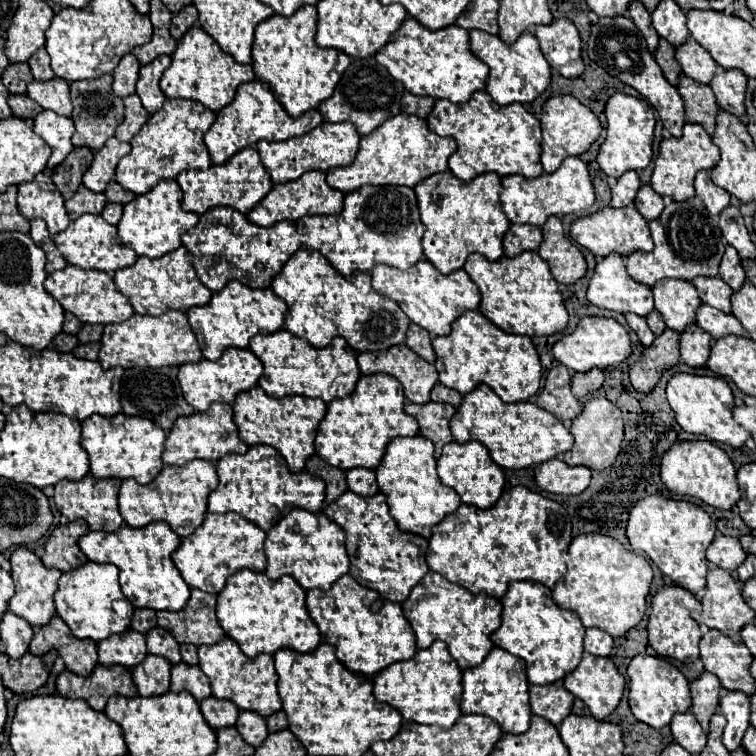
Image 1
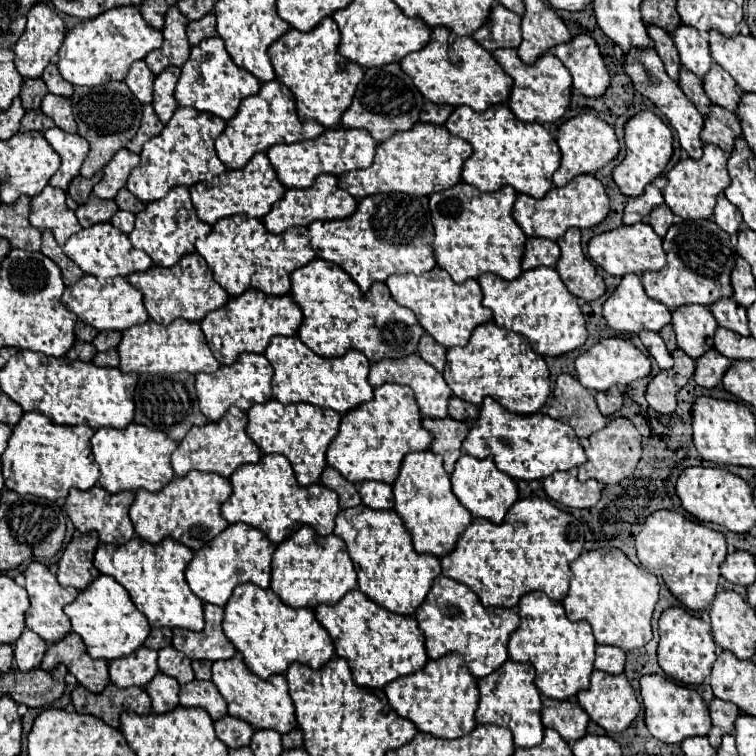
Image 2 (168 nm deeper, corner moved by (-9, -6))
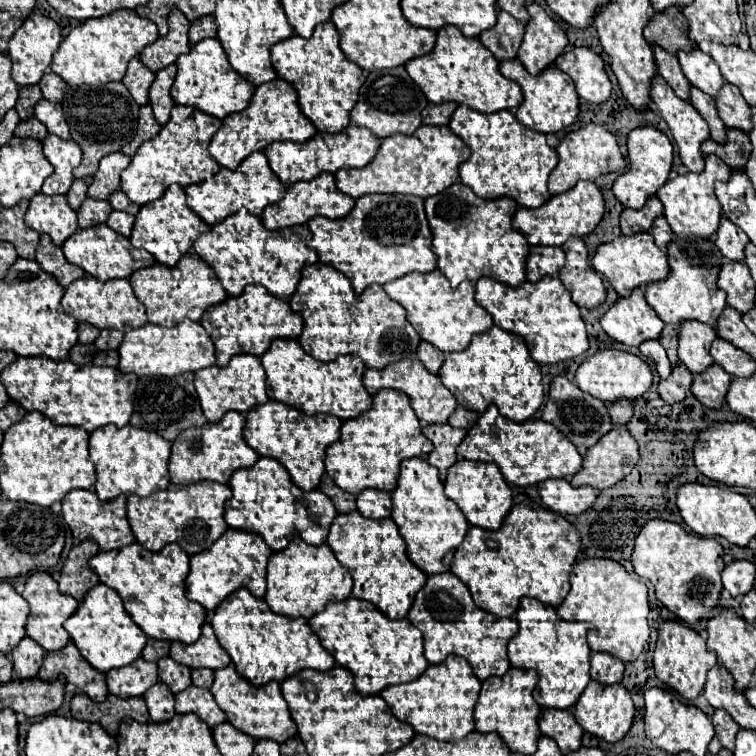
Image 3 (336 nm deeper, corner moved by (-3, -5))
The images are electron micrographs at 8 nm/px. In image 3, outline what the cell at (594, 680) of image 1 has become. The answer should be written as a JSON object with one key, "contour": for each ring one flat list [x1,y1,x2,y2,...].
{"contour":[[598,681,588,683,588,689,584,689,584,693,580,695,580,701,576,703,574,709,576,709,574,717,576,717,578,725,584,731,588,731,588,733,592,733,598,739,608,741,608,743,620,741,628,733,628,729,632,727,632,721,636,715,632,697,624,689,624,685,600,685]]}

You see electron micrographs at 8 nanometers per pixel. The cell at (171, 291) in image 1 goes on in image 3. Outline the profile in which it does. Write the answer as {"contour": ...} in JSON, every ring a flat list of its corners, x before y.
{"contour":[[184,255,176,267,166,267,166,265,152,265,146,269,138,269,136,273,132,273,130,283,134,287,136,297,144,303,146,313,148,313,148,321,162,325,162,327,174,327,178,325,182,319,192,319,192,321,200,321,202,313,210,307,210,305,218,305,222,303,228,293,224,291,222,283,218,281,214,269,204,263,202,259,196,259,194,255]]}

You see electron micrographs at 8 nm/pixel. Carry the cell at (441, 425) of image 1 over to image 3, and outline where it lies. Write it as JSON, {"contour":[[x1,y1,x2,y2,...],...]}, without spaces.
{"contour":[[426,425,422,433,434,443,434,451,428,455,428,463,440,471,440,481,446,479,448,469,456,463,456,447,466,437,464,429,452,429,444,425]]}

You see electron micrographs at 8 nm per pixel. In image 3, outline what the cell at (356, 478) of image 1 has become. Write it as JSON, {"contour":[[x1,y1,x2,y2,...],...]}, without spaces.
{"contour":[[368,489,358,497,358,511,368,519,384,519,392,513,390,493,376,493,376,489]]}

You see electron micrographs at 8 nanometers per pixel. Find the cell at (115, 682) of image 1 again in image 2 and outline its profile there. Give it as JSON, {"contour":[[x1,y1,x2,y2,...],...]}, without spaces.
{"contour":[[108,684,100,694,94,694,84,686,76,686,72,690,72,704,76,712,102,718,106,724,114,728,118,728,118,718,120,718,120,712,124,710,134,710,136,714,152,712,150,698,146,690,140,686,118,688,114,684]]}

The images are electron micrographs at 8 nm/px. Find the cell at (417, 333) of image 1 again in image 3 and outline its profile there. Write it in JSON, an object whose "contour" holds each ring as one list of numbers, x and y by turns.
{"contour":[[422,341,420,347,418,347,418,353,416,353,416,355,418,355,418,359,430,369,430,373,438,375,440,367,442,367,442,363,444,363,444,353,442,353,440,349,436,349,434,345]]}

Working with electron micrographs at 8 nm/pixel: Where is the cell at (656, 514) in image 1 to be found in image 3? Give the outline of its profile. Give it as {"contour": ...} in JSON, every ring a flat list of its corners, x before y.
{"contour":[[652,519,636,537,632,565,636,575,654,585,658,601,686,625,694,625,700,619,710,619,710,611,718,607,724,551,716,539,686,533,678,523,672,521]]}

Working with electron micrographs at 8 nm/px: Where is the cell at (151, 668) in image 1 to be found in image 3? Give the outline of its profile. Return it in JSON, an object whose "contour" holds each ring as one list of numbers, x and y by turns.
{"contour":[[164,683,154,685,152,689,148,689,148,693,144,695,144,701,148,705,148,713,150,719,154,723,162,723,162,721,170,721,176,711,174,711,174,693,164,687]]}

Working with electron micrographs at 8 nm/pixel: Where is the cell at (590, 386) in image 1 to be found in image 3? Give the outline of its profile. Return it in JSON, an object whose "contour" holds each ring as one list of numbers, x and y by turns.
{"contour":[[618,401,616,405,608,405,608,413,610,413,614,425,626,425,632,419,632,403]]}

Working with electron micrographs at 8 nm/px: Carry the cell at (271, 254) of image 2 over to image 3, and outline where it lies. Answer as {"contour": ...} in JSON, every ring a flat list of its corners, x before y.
{"contour":[[230,215,224,221,216,223,208,233,202,233,196,243,194,251,212,265,216,271,222,287,228,295,240,295,246,285,260,283,264,285,272,295,288,299,296,291,300,283,300,271,318,261,316,251,308,245,310,229,308,225,296,225,286,227,280,231,268,231,260,217,256,215]]}

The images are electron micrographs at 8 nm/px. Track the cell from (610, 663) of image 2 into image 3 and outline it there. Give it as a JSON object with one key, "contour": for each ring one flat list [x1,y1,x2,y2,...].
{"contour":[[592,653,592,679,602,685,614,685,622,681,624,675,624,663,618,657,612,657,608,653]]}

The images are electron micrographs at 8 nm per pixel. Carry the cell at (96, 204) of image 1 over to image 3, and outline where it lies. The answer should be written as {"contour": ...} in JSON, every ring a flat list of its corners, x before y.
{"contour":[[86,199,82,203,82,207,78,209,78,225,82,229,104,223,108,219,108,215,112,213,112,207,108,201,96,201,96,199]]}

